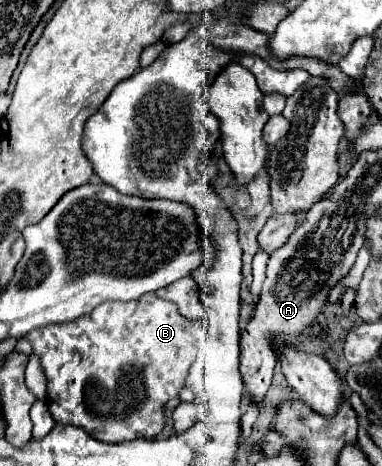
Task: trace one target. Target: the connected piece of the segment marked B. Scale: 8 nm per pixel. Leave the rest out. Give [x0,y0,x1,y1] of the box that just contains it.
[28,293,198,443]

